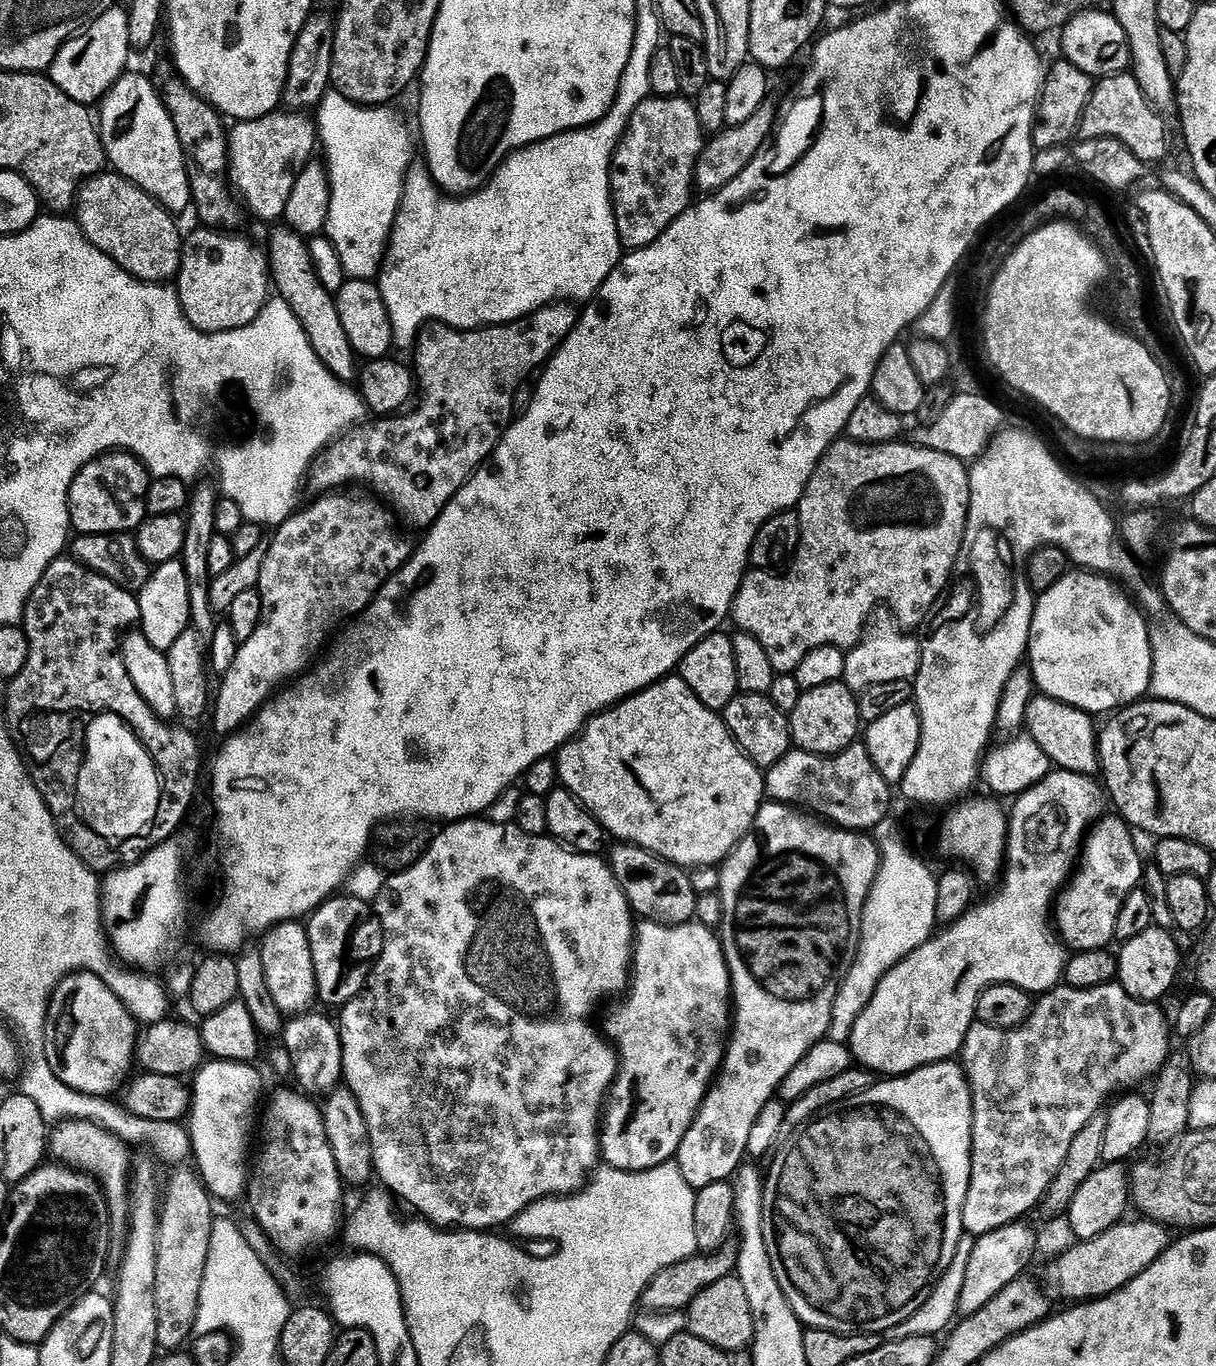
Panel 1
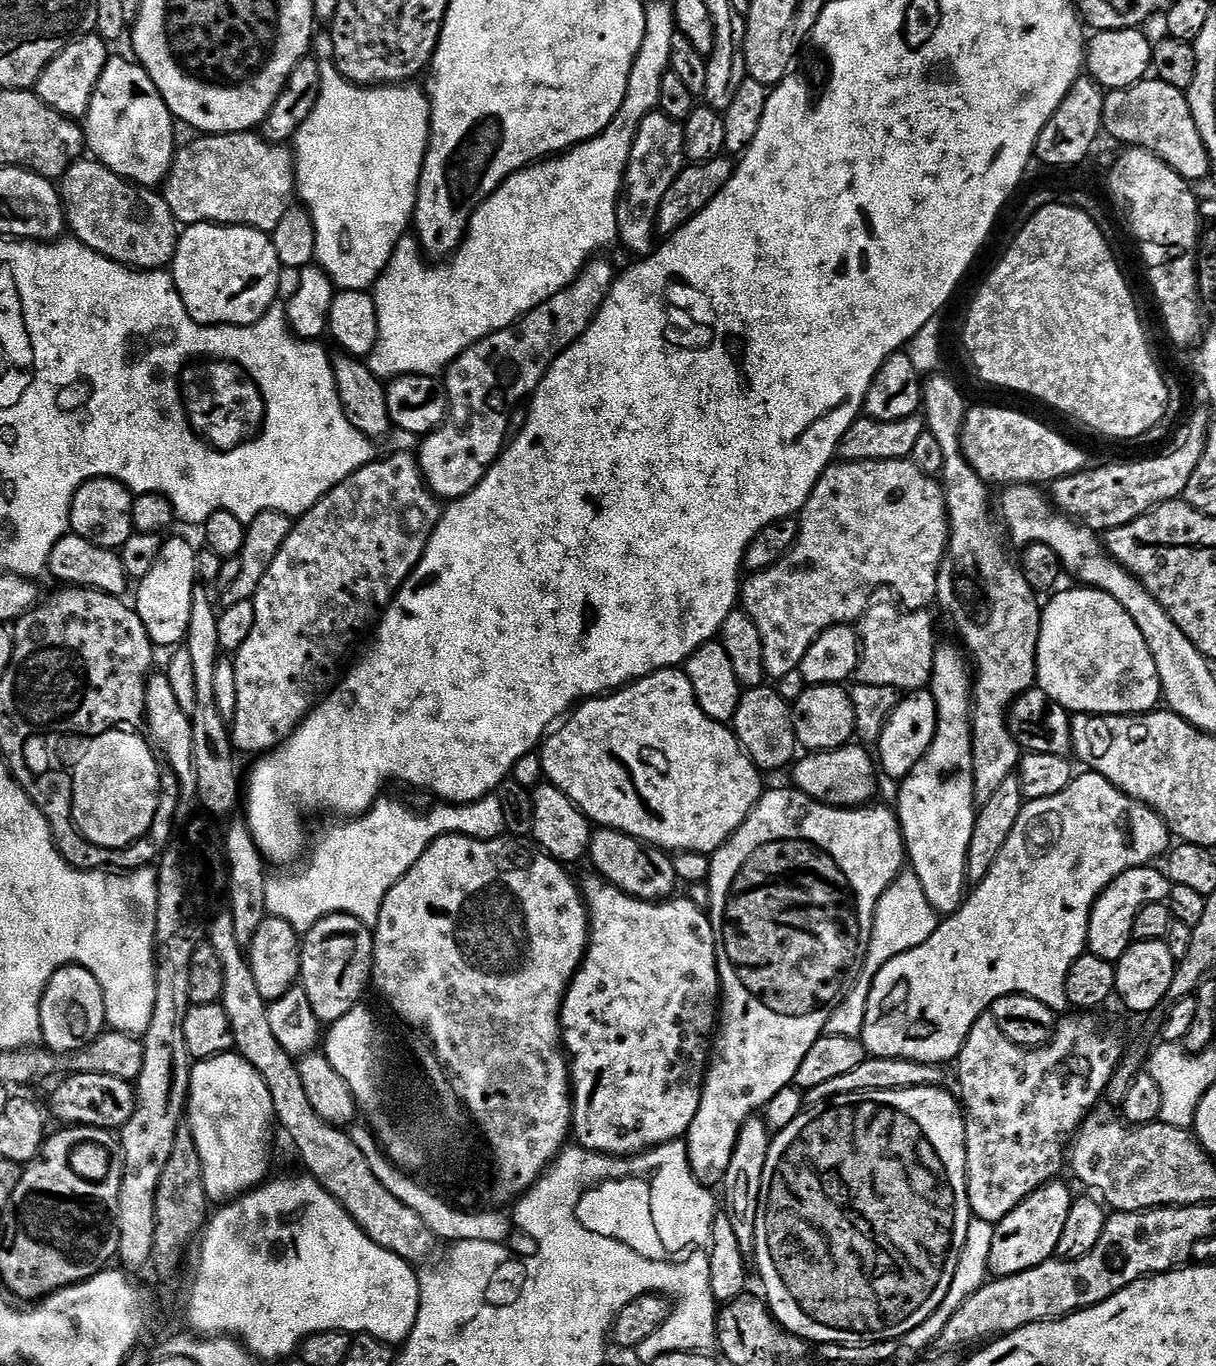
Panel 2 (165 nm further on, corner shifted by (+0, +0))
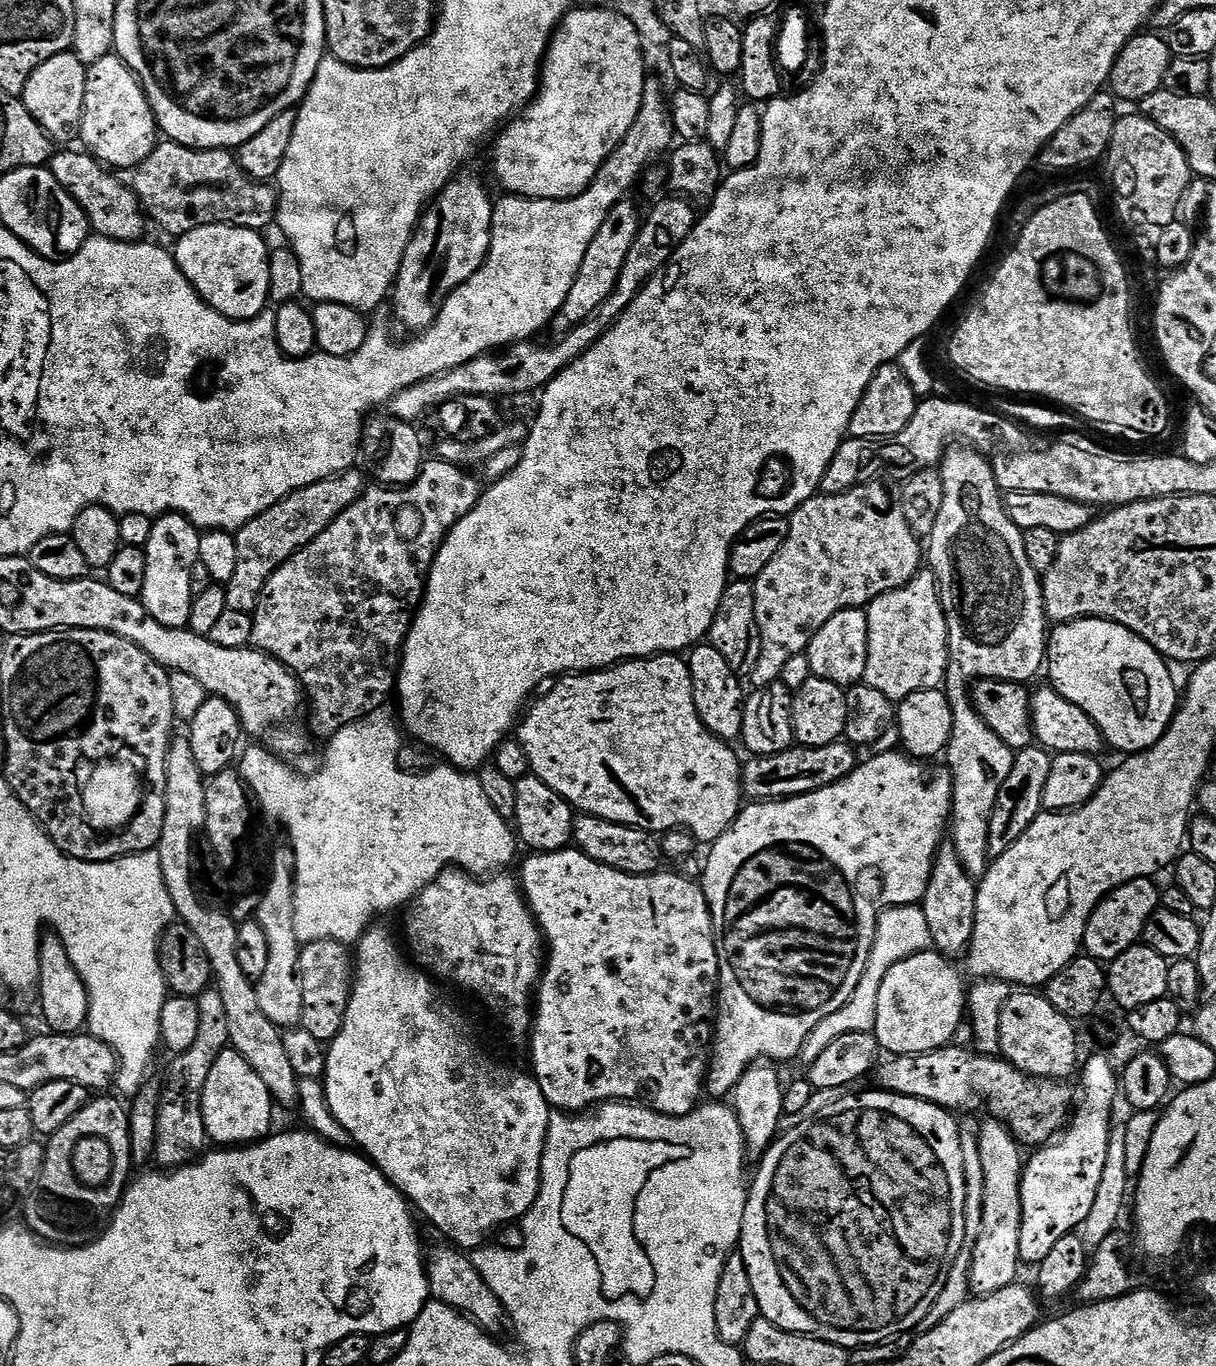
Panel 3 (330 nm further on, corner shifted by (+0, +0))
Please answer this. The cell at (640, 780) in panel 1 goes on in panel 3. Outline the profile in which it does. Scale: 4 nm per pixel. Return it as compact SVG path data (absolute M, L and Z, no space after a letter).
M661 654L639 660L625 660L622 664L605 668L599 672L565 674L559 677L552 686L553 688L536 705L533 703L523 713L518 724L518 739L526 750L526 758L530 758L531 775L546 782L546 786L550 786L550 790L554 790L563 800L568 801L573 809L589 816L597 816L615 824L625 824L631 828L640 828L643 832L653 834L663 834L672 828L683 828L684 831L691 832L700 842L704 842L704 840L711 842L718 839L736 821L742 807L742 760L736 757L736 752L732 749L735 747L731 743L718 739L700 721L700 715L694 706L692 679L687 659L676 654Z

